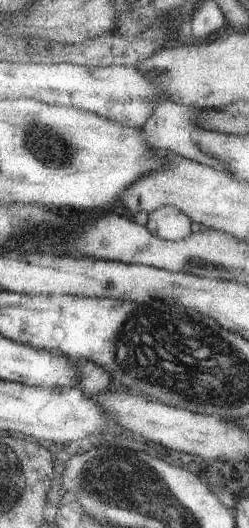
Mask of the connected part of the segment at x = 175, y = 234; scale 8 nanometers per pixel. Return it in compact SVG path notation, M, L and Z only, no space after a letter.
M160 206L150 212L147 230L154 236L168 241L180 241L187 238L192 230L193 221L186 212L174 206Z

